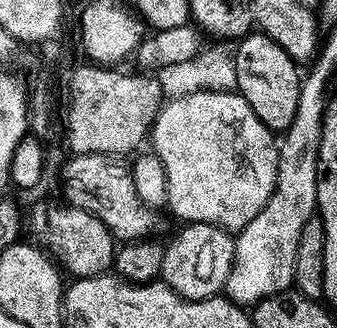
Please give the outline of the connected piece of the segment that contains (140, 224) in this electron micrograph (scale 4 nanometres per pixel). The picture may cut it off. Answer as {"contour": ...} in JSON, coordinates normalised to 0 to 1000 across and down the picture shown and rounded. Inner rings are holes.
{"contour":[[[231,466],[208,482],[181,515],[178,585],[223,588],[228,564],[211,564],[211,552],[258,552],[258,631],[243,640],[303,674],[350,738],[412,735],[469,707],[469,640],[451,625],[427,625],[412,607],[380,500],[323,503],[326,482],[309,466]]]}

